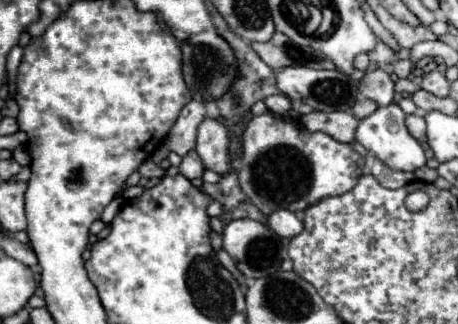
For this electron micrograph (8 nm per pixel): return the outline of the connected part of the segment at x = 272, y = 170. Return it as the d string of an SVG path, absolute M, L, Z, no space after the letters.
M269 112L257 114L247 122L239 156L229 152L229 142L227 126L213 118L205 118L199 124L195 150L203 166L219 176L235 172L241 190L265 216L281 208L301 212L325 196L345 194L355 186L365 166L365 158L351 144L337 142L323 132L307 132L299 124L275 118Z

